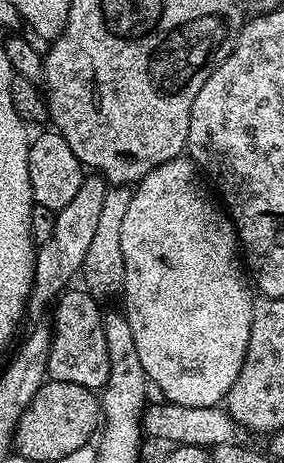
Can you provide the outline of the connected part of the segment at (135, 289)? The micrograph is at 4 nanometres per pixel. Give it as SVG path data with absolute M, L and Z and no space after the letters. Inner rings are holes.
M178 157L167 161L163 165L159 165L151 173L144 175L136 186L132 188L130 205L127 208L127 213L124 214L122 233L120 234L123 265L125 266L123 282L125 307L123 306L123 314L131 325L132 335L135 336L135 350L139 353L139 361L145 370L146 380L152 386L154 383L165 394L162 396L170 403L178 403L185 406L215 407L228 396L231 385L235 385L235 377L239 377L239 369L243 365L245 354L247 353L247 341L251 337L251 319L253 317L255 295L247 282L247 275L243 270L242 260L239 258L237 228L234 227L232 218L219 206L218 200L216 198L213 200L209 196L210 188L207 186L207 183L207 188L205 188L204 182L206 183L206 180L203 178L202 172L192 159Z

